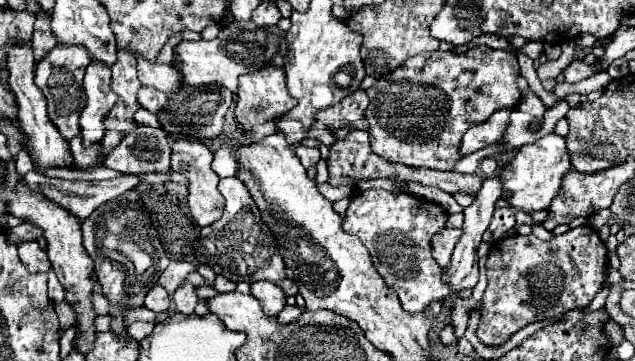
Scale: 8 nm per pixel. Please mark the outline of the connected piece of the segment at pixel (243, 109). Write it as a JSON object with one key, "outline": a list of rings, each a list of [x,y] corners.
{"outline":[[[268,66],[264,70],[256,70],[256,74],[240,76],[240,90],[236,94],[238,94],[236,120],[246,130],[256,124],[264,124],[268,120],[282,118],[286,112],[290,112],[296,106],[296,98],[292,98],[286,90],[286,72],[282,68]]]}

